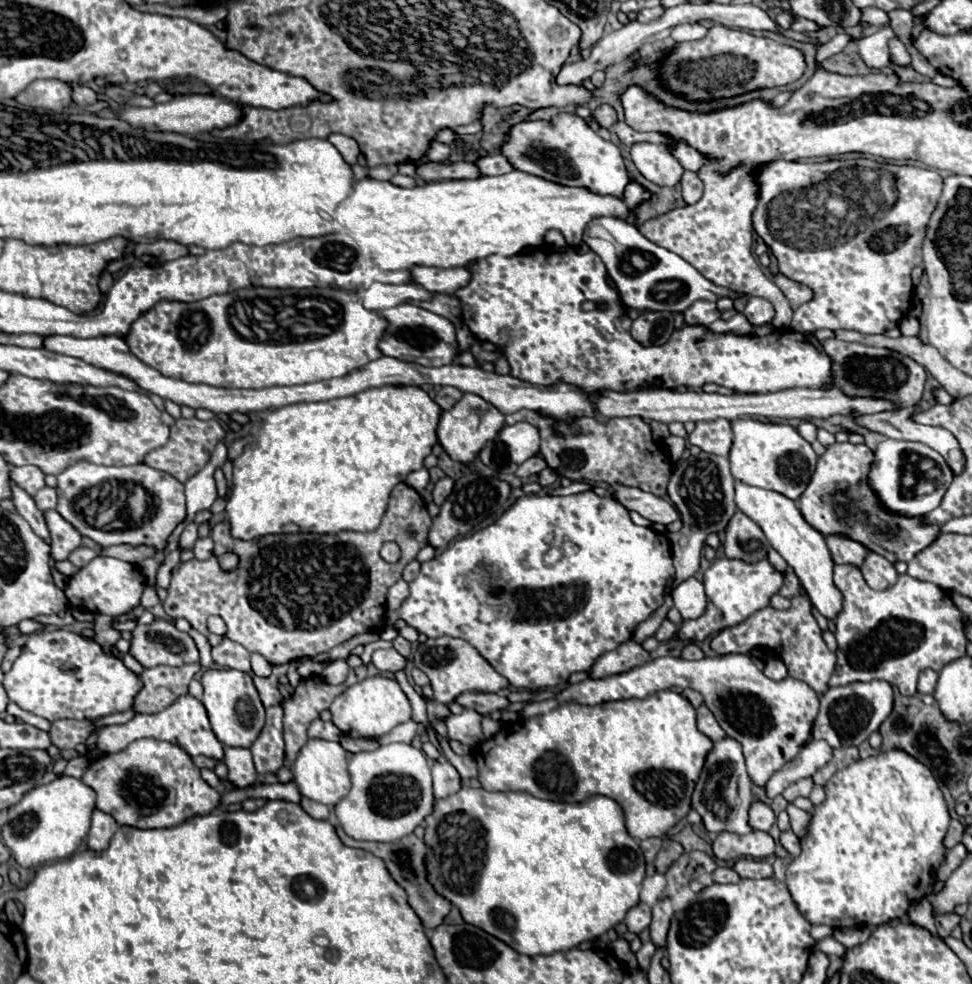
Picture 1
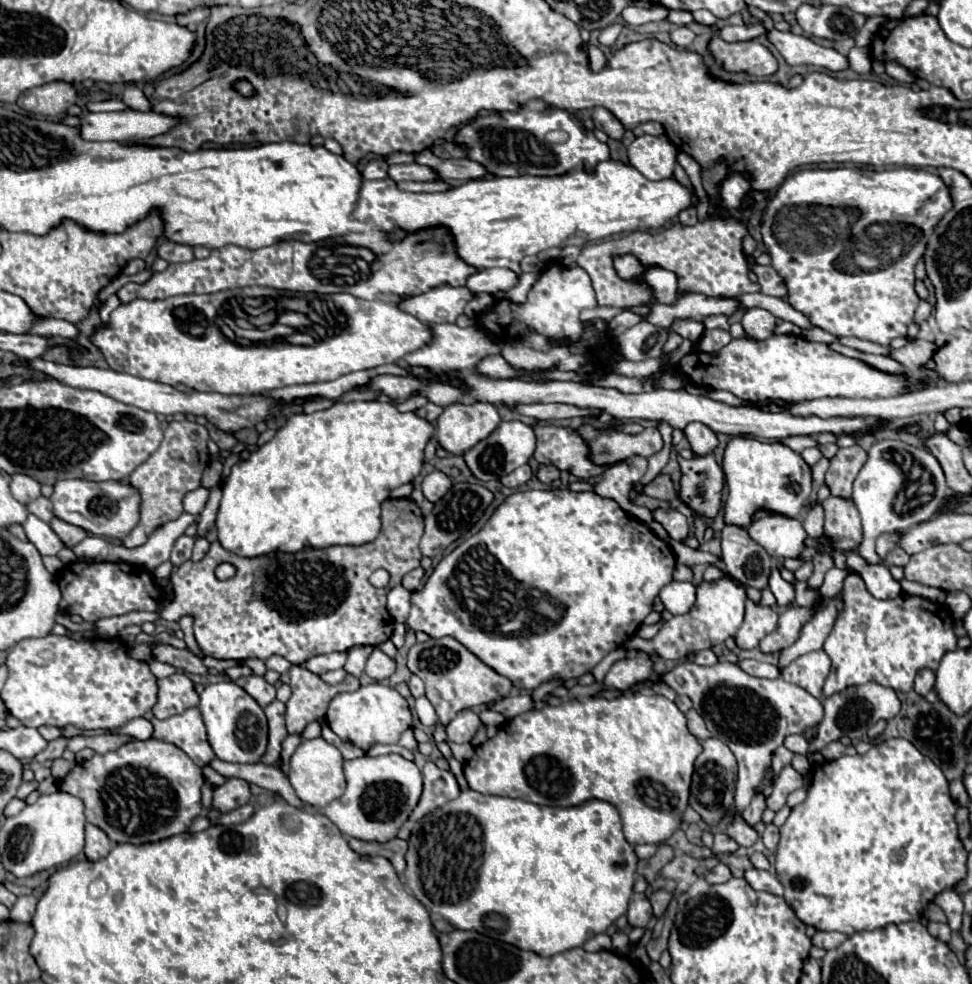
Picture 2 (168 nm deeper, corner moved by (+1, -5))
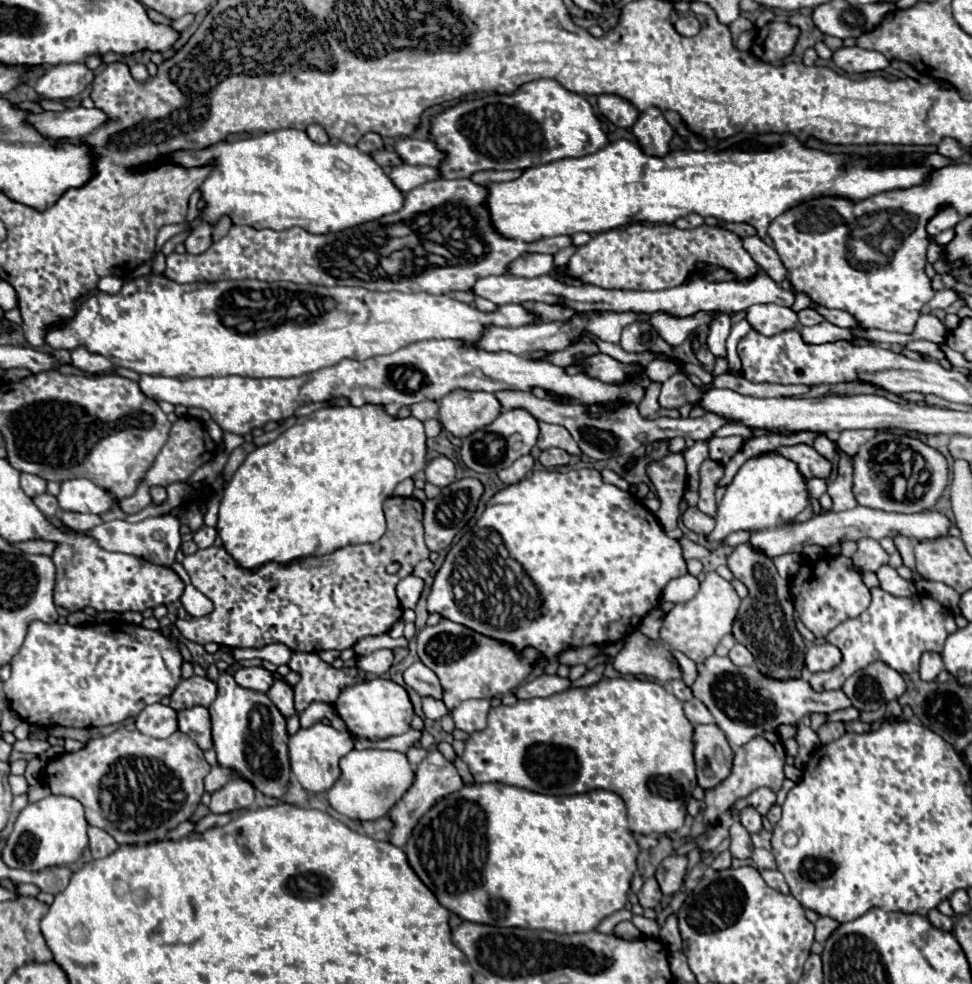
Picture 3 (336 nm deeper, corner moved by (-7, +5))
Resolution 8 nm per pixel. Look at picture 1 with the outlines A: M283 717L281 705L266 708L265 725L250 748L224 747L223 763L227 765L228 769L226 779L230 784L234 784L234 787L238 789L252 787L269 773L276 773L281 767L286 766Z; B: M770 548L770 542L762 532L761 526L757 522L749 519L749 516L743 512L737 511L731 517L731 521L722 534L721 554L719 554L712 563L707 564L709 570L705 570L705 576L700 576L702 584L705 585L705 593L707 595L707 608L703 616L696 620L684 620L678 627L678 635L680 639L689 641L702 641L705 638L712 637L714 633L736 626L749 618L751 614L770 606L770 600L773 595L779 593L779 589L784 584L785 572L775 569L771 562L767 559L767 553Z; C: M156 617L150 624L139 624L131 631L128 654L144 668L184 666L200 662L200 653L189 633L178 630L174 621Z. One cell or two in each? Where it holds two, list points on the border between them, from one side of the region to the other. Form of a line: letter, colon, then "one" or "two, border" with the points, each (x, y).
A: two, border (250, 748), (253, 765), (259, 781)
B: two, border (722, 553), (727, 557), (743, 559), (746, 562), (755, 562), (765, 558)
C: one

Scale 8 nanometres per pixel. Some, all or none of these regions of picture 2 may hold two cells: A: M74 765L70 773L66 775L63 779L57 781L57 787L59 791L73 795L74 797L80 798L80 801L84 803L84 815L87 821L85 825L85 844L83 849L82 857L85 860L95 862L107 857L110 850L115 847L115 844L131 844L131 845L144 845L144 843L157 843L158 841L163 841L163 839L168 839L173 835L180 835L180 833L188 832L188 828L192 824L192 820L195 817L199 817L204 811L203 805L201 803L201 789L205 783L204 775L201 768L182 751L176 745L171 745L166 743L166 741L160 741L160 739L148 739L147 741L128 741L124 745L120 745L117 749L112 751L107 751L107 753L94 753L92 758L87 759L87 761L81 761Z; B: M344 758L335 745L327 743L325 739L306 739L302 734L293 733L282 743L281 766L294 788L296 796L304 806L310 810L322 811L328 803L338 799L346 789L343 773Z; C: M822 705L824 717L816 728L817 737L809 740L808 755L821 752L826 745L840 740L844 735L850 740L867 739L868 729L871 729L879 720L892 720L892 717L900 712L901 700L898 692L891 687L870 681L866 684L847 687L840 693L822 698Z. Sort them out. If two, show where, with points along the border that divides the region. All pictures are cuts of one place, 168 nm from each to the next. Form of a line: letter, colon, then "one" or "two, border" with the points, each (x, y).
A: two, border (87, 823), (89, 822), (97, 826), (114, 844)
B: two, border (303, 738), (289, 757), (287, 773)
C: one

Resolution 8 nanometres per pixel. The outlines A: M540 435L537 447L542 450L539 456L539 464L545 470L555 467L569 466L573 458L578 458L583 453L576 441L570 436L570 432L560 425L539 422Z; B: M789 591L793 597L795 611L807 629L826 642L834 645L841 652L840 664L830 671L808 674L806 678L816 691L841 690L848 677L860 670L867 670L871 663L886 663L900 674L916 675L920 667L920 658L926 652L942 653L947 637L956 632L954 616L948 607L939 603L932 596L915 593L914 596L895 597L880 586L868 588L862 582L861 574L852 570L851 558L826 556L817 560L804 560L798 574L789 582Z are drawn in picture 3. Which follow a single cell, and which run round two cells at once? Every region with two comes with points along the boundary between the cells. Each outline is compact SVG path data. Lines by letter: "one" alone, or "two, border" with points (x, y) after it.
A: two, border (542, 451), (546, 448), (559, 447), (572, 458)
B: two, border (869, 588), (870, 600), (868, 606), (855, 617), (846, 618), (840, 622), (826, 637)

